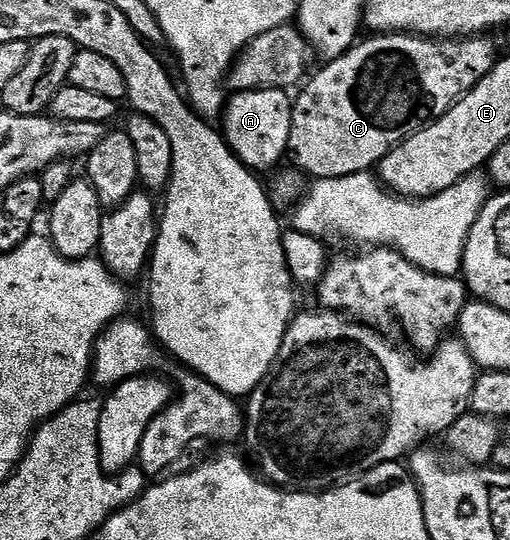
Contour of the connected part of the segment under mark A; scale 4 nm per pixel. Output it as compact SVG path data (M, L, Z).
M265 89L234 92L224 108L223 136L231 151L256 173L273 170L288 154L294 102L288 90Z

